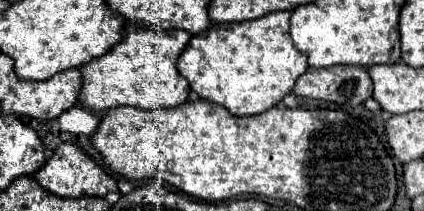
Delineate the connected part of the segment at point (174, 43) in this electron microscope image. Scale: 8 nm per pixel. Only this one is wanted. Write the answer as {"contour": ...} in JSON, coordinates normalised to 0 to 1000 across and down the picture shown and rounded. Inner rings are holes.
{"contour":[[[300,118],[290,137],[290,185],[267,213],[243,270],[229,270],[200,308],[186,318],[191,336],[191,431],[186,431],[186,488],[215,526],[252,526],[262,507],[281,498],[314,498],[333,517],[370,517],[370,507],[417,507],[446,460],[446,393],[427,346],[417,336],[417,280],[422,251],[441,223],[450,166],[441,147],[384,147],[375,128],[337,128],[337,118]]]}

